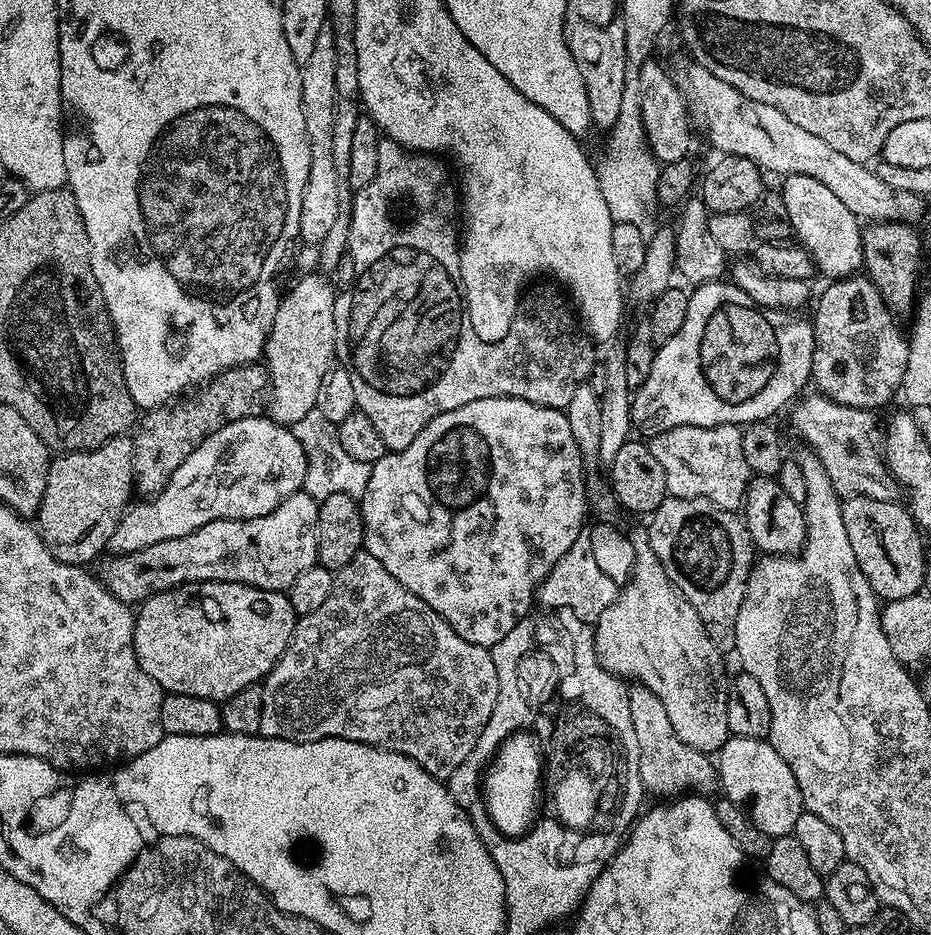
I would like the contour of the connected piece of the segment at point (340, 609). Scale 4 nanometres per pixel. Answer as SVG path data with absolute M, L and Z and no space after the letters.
M361 550L358 554L354 554L354 558L350 558L350 562L346 562L346 566L342 566L333 575L333 589L327 595L326 602L313 613L297 619L296 629L286 650L264 677L262 687L264 701L259 735L298 742L322 738L346 738L354 742L362 742L375 748L385 748L391 752L406 754L414 762L418 762L422 770L426 770L431 776L444 782L454 774L454 770L458 770L458 766L462 766L462 762L466 762L470 750L474 750L498 702L498 670L494 666L494 658L489 649L478 646L474 642L466 642L466 638L462 638L455 632L437 612L430 610L430 606L426 606L422 598L410 594L410 590L406 590L406 586L402 586L402 582L398 582L398 578L394 578L390 570L386 570L386 566L382 566L382 562L374 558L374 554Z

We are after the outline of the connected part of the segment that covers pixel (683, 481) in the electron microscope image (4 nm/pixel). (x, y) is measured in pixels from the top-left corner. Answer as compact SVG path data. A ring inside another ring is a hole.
M737 425L674 426L674 430L651 437L650 447L662 465L662 474L666 474L668 496L702 498L727 512L743 509L750 473L742 454L742 431Z

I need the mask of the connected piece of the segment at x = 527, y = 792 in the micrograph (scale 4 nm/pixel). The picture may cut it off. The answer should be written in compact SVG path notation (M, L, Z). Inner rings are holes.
M529 731L516 732L510 735L500 744L499 750L493 757L492 763L485 769L482 777L482 799L488 817L494 826L498 824L494 814L498 814L500 800L516 800L516 818L520 820L519 833L524 835L532 830L539 814L539 802L543 797L543 784L541 782L541 770L543 768L543 755L533 742L533 736Z

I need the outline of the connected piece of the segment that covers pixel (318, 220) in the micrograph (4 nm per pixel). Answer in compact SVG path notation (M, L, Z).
M326 26L314 42L314 51L306 58L300 70L302 78L302 114L306 117L306 138L310 142L310 174L306 178L306 190L302 190L302 222L300 223L300 240L303 243L318 246L326 238L334 218L338 218L338 170L334 170L334 114L336 113L336 90L334 77L337 74L338 47L335 46L335 31Z

